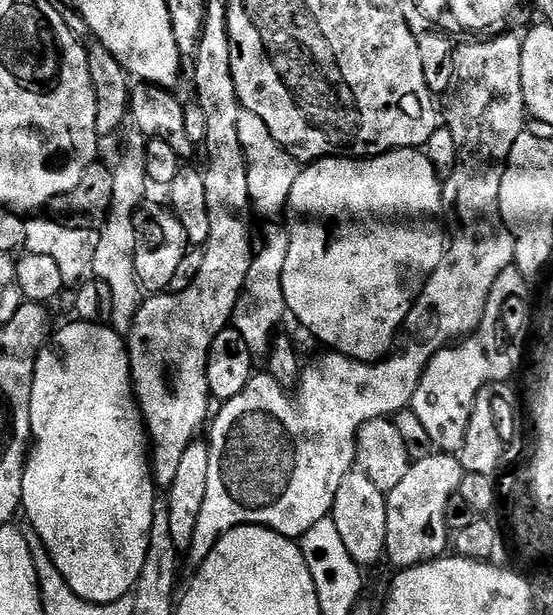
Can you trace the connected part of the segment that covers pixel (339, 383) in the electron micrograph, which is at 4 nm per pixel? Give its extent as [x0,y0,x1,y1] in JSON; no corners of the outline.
[186,34,526,568]

